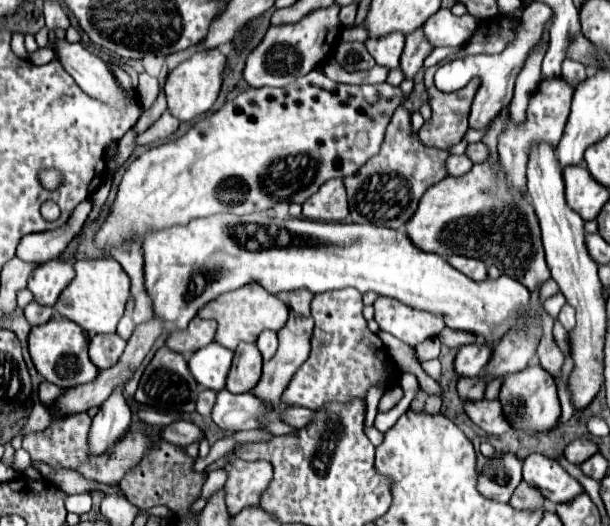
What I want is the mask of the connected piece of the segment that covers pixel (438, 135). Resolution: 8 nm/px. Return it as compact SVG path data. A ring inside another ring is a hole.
M438 65L426 69L426 75L424 75L424 81L426 81L426 89L428 89L428 95L430 95L430 107L432 107L432 119L430 123L424 123L422 129L418 131L418 139L428 145L428 147L436 147L436 149L450 149L454 147L462 137L464 133L468 131L468 113L470 113L470 105L472 105L472 99L474 99L474 93L478 91L480 87L480 79L472 79L466 87L454 91L454 93L442 93L440 89L436 89L434 85L434 73L436 73Z

